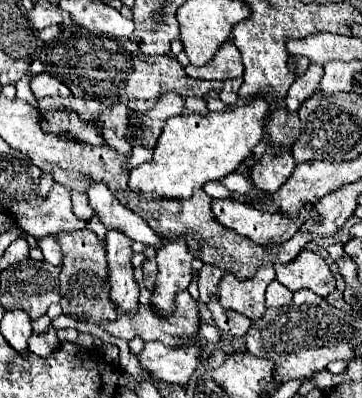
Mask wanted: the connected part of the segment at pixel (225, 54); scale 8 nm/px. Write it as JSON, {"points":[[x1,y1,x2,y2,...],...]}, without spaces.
{"points":[[226,42,216,52,210,64,202,68,188,64,184,70,190,78,198,78,198,80,228,80,228,78,240,78,244,72,244,66,242,66,238,48,232,42]]}

